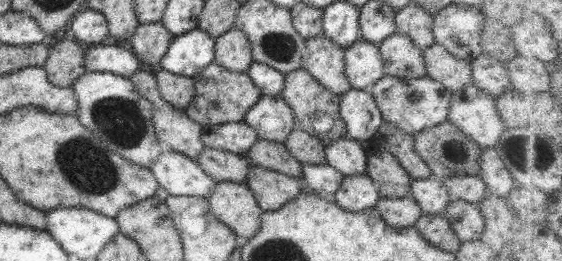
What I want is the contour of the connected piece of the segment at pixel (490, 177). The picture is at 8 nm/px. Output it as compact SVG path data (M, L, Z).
M494 149L484 150L480 155L480 176L485 182L487 192L506 198L509 191L516 187L510 172L500 161Z

